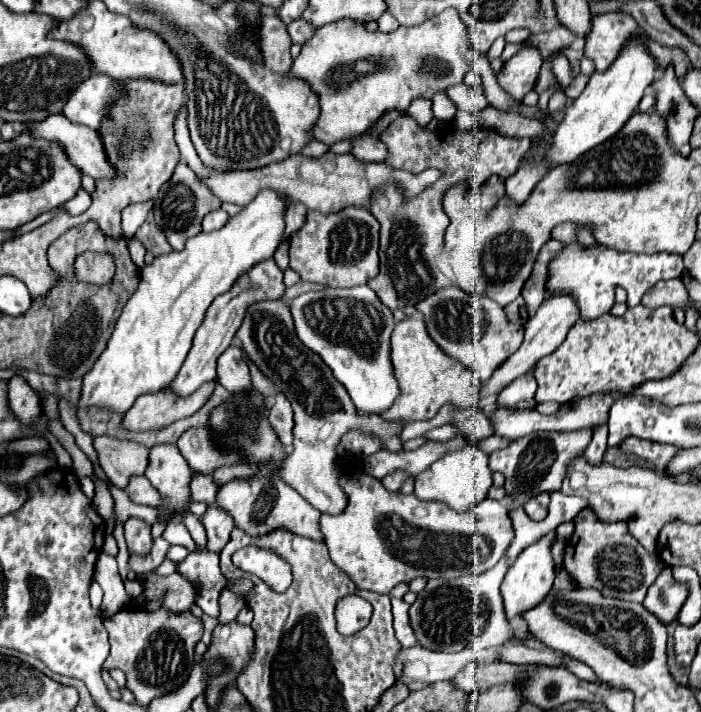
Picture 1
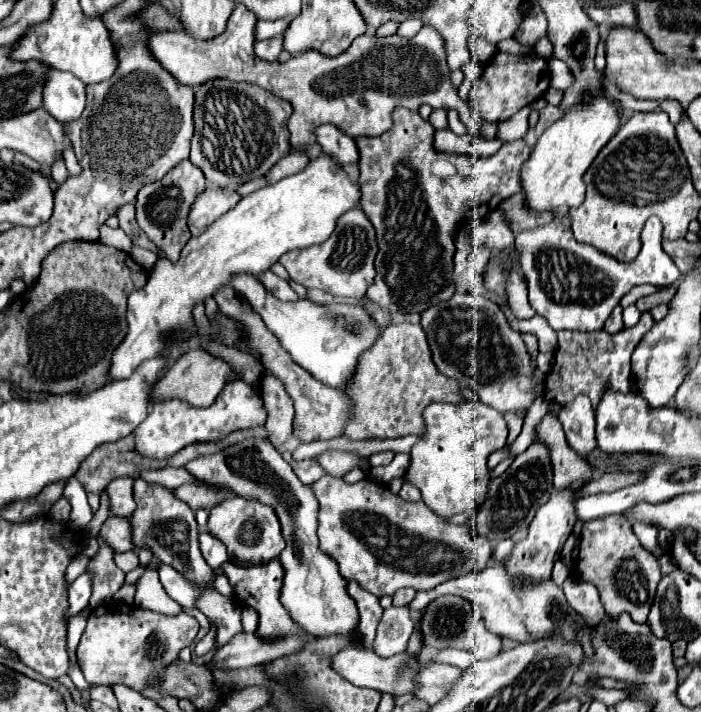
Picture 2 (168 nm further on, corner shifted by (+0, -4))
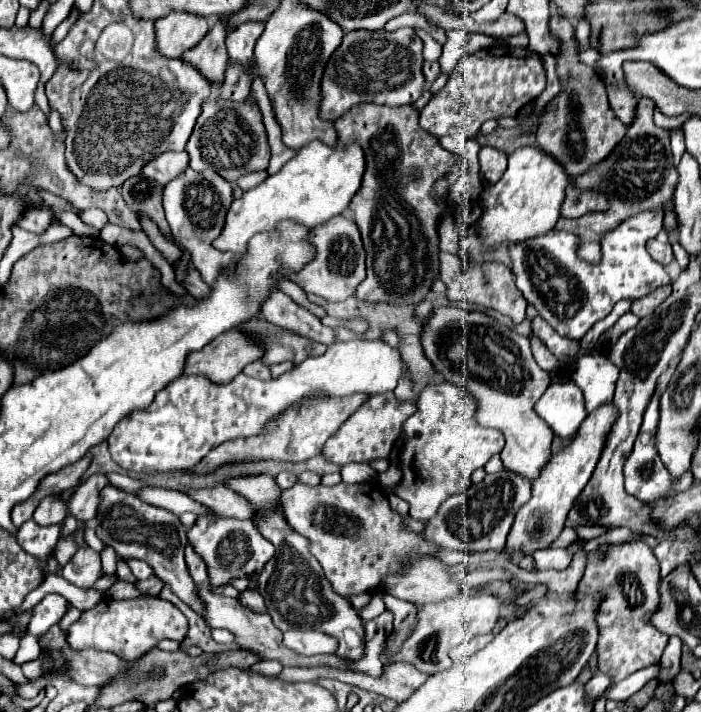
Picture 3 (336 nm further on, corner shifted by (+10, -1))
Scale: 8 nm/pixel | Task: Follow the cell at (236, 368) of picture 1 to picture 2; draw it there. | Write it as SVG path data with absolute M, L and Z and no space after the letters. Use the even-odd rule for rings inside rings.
M236 379L224 385L224 389L220 391L220 397L216 397L216 401L206 409L190 407L188 403L178 399L154 401L150 415L134 431L136 449L148 457L166 459L194 441L222 439L230 431L258 427L258 425L264 425L264 421L266 421L266 411L262 407L262 399L254 393L254 389L246 381Z

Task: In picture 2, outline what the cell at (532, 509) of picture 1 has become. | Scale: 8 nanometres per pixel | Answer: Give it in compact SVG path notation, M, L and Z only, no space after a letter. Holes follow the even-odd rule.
M438 597L432 601L420 619L420 633L422 643L430 649L466 649L472 651L478 659L492 659L502 651L502 637L490 633L484 621L480 621L480 617L474 613L472 605L468 605L468 601L462 597Z

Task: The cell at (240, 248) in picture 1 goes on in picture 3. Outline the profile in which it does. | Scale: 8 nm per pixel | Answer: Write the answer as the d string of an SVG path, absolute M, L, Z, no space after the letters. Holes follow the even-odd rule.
M320 140L308 142L296 156L284 164L284 168L268 176L256 188L244 192L242 198L234 200L230 212L226 216L226 226L222 234L214 240L214 248L228 250L234 254L242 254L246 250L248 240L256 232L272 230L280 220L296 220L308 228L316 228L318 224L328 222L330 218L342 214L356 190L362 184L362 174L366 170L366 160L362 148L354 144L334 144L328 146Z

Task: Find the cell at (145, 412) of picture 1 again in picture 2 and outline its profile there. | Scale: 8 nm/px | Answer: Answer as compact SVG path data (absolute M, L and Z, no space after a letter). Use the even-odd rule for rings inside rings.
M190 349L156 381L156 385L152 387L152 399L180 399L188 401L192 407L210 407L216 395L222 391L224 383L234 377L238 375L222 359L212 357L204 349Z

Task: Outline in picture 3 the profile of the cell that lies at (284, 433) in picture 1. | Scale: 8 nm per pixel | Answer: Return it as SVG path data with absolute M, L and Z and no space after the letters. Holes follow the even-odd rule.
M252 362L252 364L248 364L242 372L244 372L246 376L254 376L254 378L258 378L258 380L270 380L270 378L272 378L272 376L270 376L270 370L266 368L264 362Z

